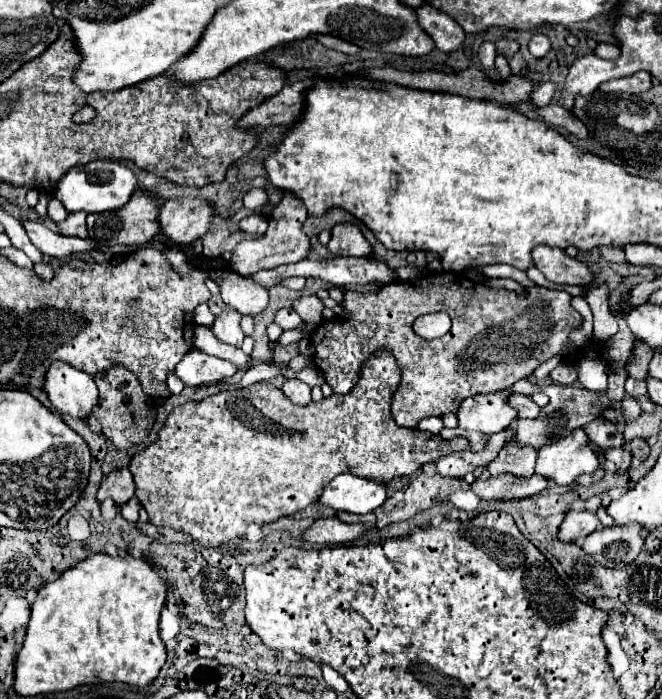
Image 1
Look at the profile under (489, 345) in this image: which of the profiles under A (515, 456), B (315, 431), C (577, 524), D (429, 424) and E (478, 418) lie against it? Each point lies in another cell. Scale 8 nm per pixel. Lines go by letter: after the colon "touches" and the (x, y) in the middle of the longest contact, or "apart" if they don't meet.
A: apart
B: touches (392, 393)
C: apart
D: touches (426, 417)
E: touches (475, 394)

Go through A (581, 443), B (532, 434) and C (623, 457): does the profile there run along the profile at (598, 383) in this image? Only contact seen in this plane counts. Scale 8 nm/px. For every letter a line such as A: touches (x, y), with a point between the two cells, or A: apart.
A: apart
B: touches (599, 392)
C: apart

